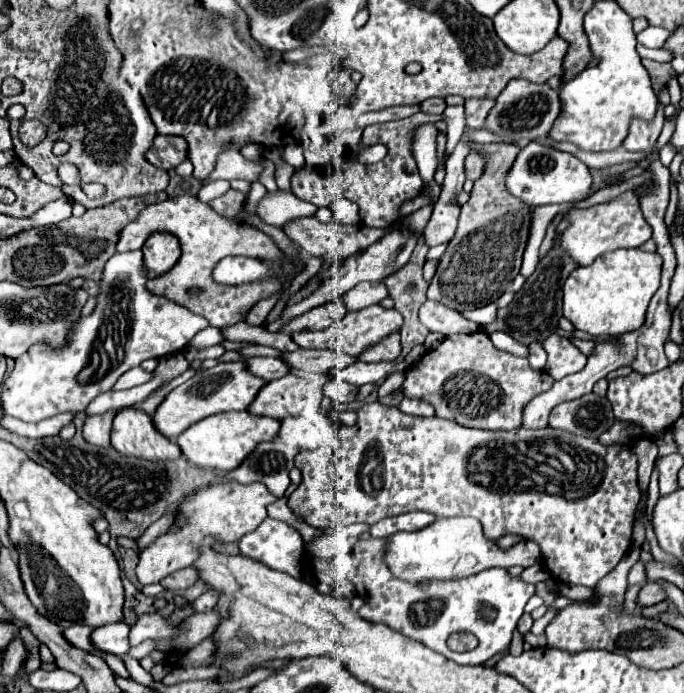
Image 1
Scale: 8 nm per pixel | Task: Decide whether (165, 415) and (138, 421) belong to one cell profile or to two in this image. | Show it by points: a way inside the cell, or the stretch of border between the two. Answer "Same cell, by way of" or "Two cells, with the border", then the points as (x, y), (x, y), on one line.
Two cells, with the border (152, 416), (153, 425), (155, 426), (155, 429), (159, 433), (161, 433), (161, 435), (167, 437), (167, 439), (176, 441)

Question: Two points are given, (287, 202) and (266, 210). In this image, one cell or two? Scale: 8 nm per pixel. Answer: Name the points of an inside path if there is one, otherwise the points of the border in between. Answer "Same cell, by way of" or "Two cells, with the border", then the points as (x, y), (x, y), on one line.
Same cell, by way of (276, 205)

